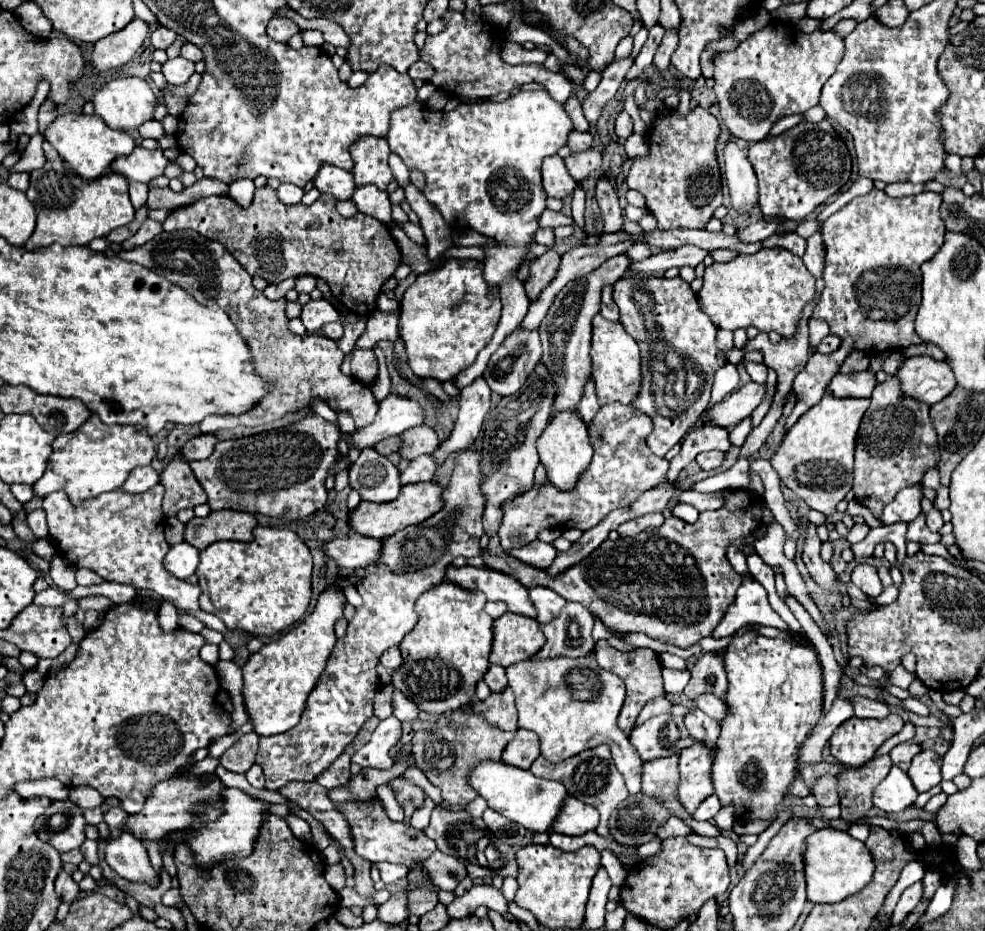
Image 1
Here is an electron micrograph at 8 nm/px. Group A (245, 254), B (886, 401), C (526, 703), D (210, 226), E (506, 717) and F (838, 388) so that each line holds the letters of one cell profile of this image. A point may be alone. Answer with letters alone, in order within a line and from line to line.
A D
B
C
E
F

